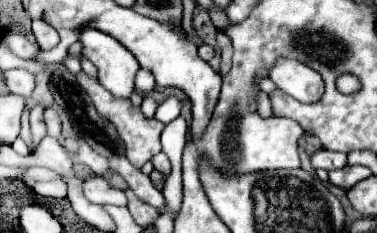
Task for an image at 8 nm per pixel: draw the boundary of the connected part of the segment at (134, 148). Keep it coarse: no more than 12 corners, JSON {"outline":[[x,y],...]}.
{"outline":[[76,76],[97,113],[111,121],[133,167],[161,151],[163,123],[96,78]]}

